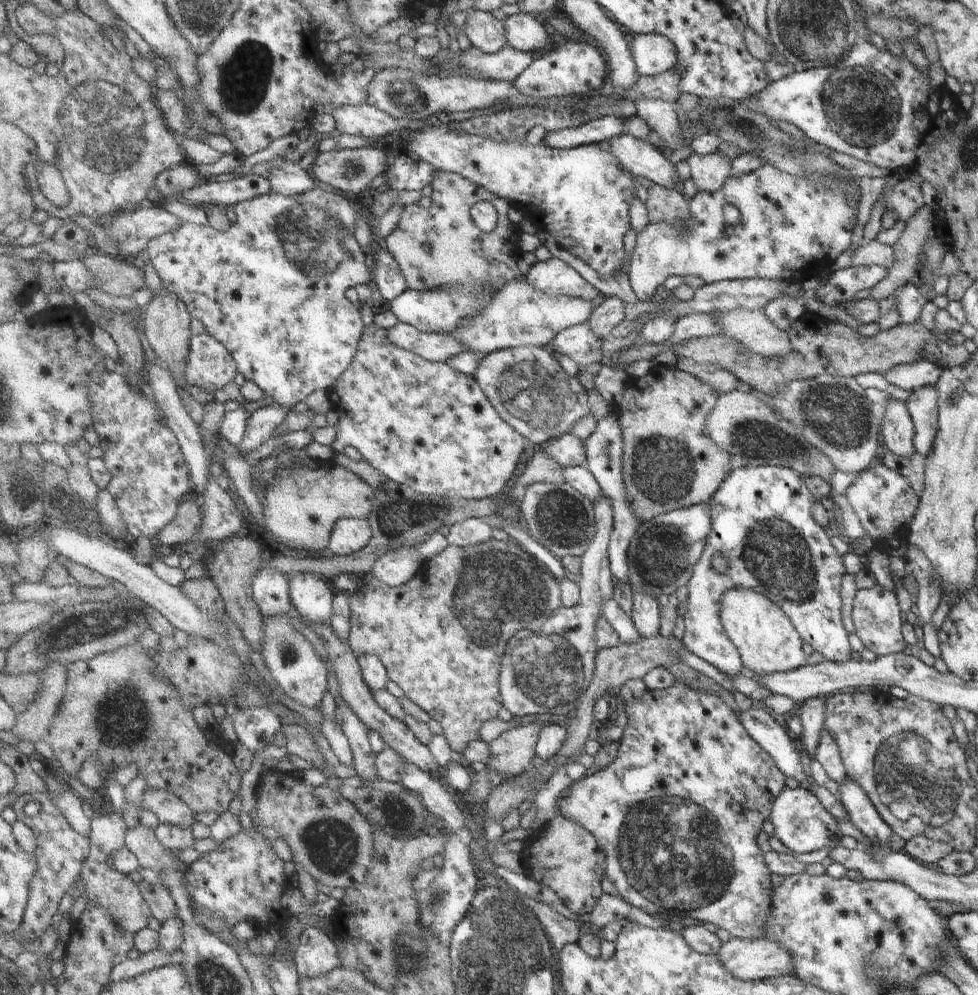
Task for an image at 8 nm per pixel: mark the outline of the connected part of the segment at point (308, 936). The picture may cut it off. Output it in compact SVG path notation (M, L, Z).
M307 926L295 953L300 978L317 978L333 972L342 964L336 942L320 928Z

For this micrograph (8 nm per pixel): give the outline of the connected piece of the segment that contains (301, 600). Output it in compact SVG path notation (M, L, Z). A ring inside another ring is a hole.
M297 572L289 578L292 606L295 606L313 624L329 624L333 618L334 589L327 588L325 580L311 572Z

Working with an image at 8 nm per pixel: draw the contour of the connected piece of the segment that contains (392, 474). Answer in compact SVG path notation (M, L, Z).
M374 323L365 327L356 359L328 391L338 414L339 430L331 448L343 455L344 446L353 446L385 476L424 495L447 496L453 500L498 496L513 483L523 450L534 446L500 415L473 375L453 370L446 363L429 361L393 344L393 340L389 340L389 329Z

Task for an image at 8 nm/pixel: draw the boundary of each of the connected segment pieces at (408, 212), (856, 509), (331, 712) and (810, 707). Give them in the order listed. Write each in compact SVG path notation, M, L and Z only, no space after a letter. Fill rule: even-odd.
M438 169L435 172L435 180L430 186L433 188L431 195L431 206L424 208L417 204L407 205L402 211L398 227L390 235L388 235L384 241L381 242L383 245L385 245L385 248L387 248L387 250L392 253L393 258L395 258L395 260L397 260L397 262L400 264L401 270L405 276L405 280L408 281L409 289L421 291L439 290L439 288L445 288L445 286L469 286L470 288L487 288L487 286L489 286L489 288L493 288L493 290L500 291L504 288L505 284L509 284L509 282L517 282L517 280L523 280L523 278L526 278L526 276L523 275L523 272L521 272L521 268L519 268L517 260L515 260L515 250L517 250L517 244L519 244L519 236L521 236L522 232L517 224L509 220L509 210L511 210L511 204L508 200L499 198L499 196L496 194L489 192L489 190L485 190L482 186L475 184L468 178L459 176L459 174L455 174L449 171L441 171ZM481 201L491 202L491 204L493 204L493 206L495 206L497 209L498 226L495 230L493 230L493 232L483 232L483 230L481 230L481 228L479 228L475 222L473 222L473 216L471 216L471 207Z
M875 465L858 473L854 481L845 488L843 495L865 530L866 536L875 540L874 547L879 551L888 555L891 538L905 541L909 523L918 508L918 498L904 476L889 470L885 465Z
M327 686L327 692L325 692L325 698L322 708L323 722L321 724L321 733L326 738L334 755L337 757L340 763L353 767L354 758L348 743L346 735L337 726L337 720L335 720L335 706L337 700L331 692L331 688Z
M825 696L809 697L801 702L799 708L801 711L799 722L803 728L800 734L802 748L807 755L813 756L825 720Z

